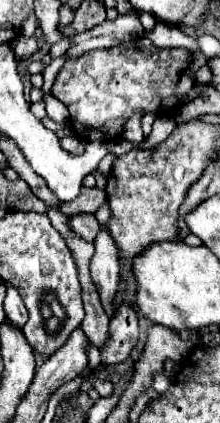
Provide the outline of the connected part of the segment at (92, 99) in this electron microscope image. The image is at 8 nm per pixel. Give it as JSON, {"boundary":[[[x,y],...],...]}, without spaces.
{"boundary":[[[138,38],[138,40],[130,40],[130,44],[120,44],[114,48],[104,48],[104,50],[92,50],[84,56],[80,56],[78,60],[68,60],[54,86],[52,86],[52,94],[54,98],[58,98],[60,102],[64,102],[64,106],[70,112],[70,126],[74,128],[76,136],[78,132],[84,134],[86,140],[116,140],[120,138],[126,120],[136,112],[168,112],[168,110],[178,110],[182,106],[182,100],[174,98],[172,90],[176,88],[180,74],[190,68],[194,62],[192,52],[184,50],[184,48],[156,48],[148,38]]]}

